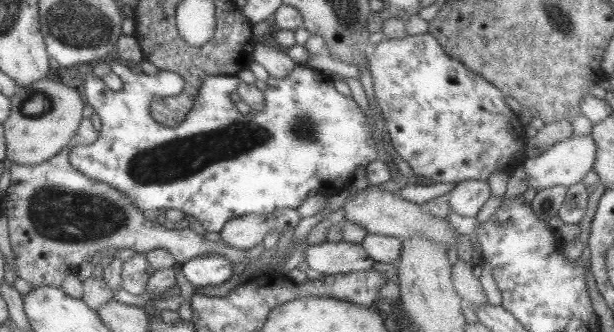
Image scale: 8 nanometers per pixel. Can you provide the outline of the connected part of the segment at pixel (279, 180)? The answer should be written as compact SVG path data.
M119 59L113 60L110 67L113 73L116 73L123 81L123 89L121 91L112 91L105 85L102 78L100 79L95 75L89 75L89 77L87 77L84 93L86 103L99 115L102 126L97 140L87 144L85 147L73 149L71 153L69 153L70 156L68 158L70 164L77 169L77 171L80 171L83 175L89 177L89 179L108 183L111 187L123 192L142 212L147 211L147 209L180 209L185 215L190 215L194 220L199 221L206 231L219 233L221 229L225 227L225 223L230 219L245 214L267 215L277 209L297 209L303 203L303 200L307 199L307 193L313 191L313 189L318 190L323 189L323 187L337 187L337 189L349 188L352 185L353 173L357 171L357 167L369 165L372 161L381 158L381 155L377 153L377 147L373 140L372 127L369 122L367 122L367 118L365 118L365 113L363 113L361 107L351 96L345 97L345 95L341 95L341 93L335 89L335 80L332 77L325 77L325 73L320 70L313 70L301 64L296 64L294 70L291 71L289 75L283 77L283 79L269 77L267 81L267 91L264 92L265 109L257 113L249 114L243 114L238 110L236 104L230 98L231 94L236 92L241 82L237 75L207 75L201 83L200 91L198 92L196 102L191 108L191 111L187 113L181 123L178 123L175 127L171 127L161 125L151 115L150 110L155 99L174 97L183 92L183 89L185 89L185 81L178 73L159 70L159 73L155 75L147 75L143 72L139 74L132 71L125 62Z

